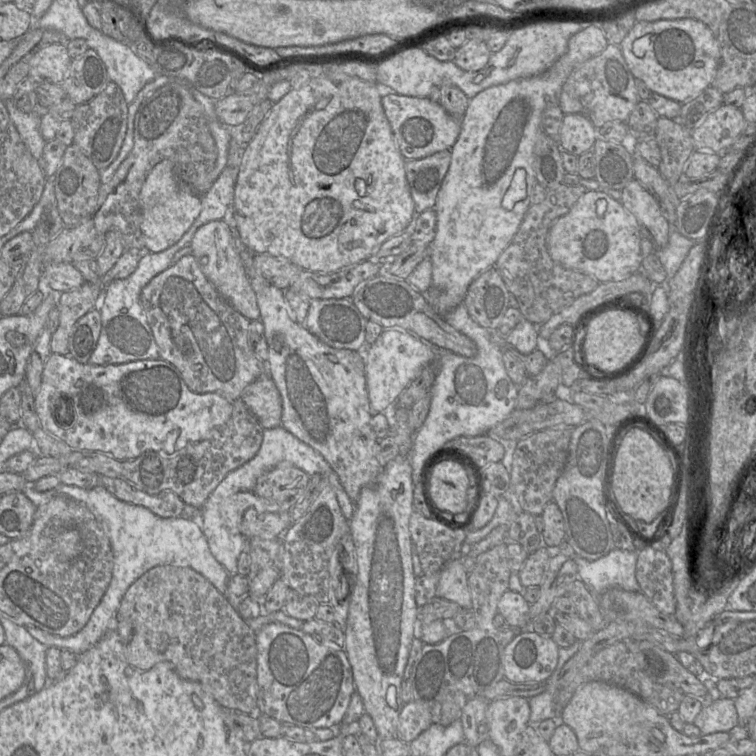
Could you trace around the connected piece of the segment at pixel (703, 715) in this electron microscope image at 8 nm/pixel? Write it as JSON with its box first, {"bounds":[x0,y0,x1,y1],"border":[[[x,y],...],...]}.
{"bounds":[693,697,739,735],"border":[[[721,697],[711,704],[704,704],[693,724],[701,730],[703,735],[730,732],[739,725],[734,700]]]}

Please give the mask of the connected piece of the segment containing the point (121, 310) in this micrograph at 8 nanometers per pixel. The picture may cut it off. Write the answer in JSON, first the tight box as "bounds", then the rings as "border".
{"bounds":[88,245,184,365],"border":[[[175,245],[160,253],[144,253],[140,258],[134,273],[125,279],[113,280],[102,292],[98,309],[101,316],[102,328],[97,342],[97,346],[92,353],[88,363],[92,365],[115,365],[137,360],[160,359],[159,348],[155,342],[153,333],[148,324],[145,312],[140,303],[140,294],[143,288],[158,274],[162,273],[172,265],[174,255],[184,248],[183,246],[175,250]]]}

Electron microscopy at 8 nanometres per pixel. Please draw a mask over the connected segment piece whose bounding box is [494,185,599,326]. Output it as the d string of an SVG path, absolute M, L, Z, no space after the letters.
M561 185L555 190L546 190L546 197L541 203L530 205L517 233L494 265L509 292L516 297L522 318L536 326L540 326L552 314L570 305L578 297L592 292L599 285L594 277L567 269L553 261L547 249L547 235L551 226L569 212L585 191L581 185Z

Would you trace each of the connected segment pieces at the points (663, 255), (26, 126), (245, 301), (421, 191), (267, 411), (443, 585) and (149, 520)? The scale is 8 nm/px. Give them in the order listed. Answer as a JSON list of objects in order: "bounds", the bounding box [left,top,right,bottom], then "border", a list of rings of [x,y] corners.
[{"bounds":[656,225,695,279],"border":[[[670,225],[668,244],[656,250],[656,255],[666,270],[667,279],[676,275],[694,244],[695,241],[686,238],[674,225]]]},{"bounds":[5,99,46,162],"border":[[[7,99],[5,105],[23,143],[39,162],[46,144],[40,133],[41,113],[24,113],[15,106],[11,99]]]},{"bounds":[190,220,260,321],"border":[[[216,220],[200,227],[194,234],[190,247],[201,271],[219,294],[249,321],[260,319],[256,294],[247,277],[245,267],[237,252],[233,232],[224,220]]]},{"bounds":[405,150,451,214],"border":[[[451,150],[440,151],[422,159],[405,161],[406,179],[416,214],[435,207],[450,162]]]},{"bounds":[240,372,282,429],"border":[[[267,372],[243,390],[240,400],[264,429],[280,426],[282,399],[274,381]]]},{"bounds":[436,556,472,609],"border":[[[463,556],[449,561],[441,570],[436,588],[436,597],[457,603],[462,609],[472,609],[472,600],[463,566]]]},{"bounds":[22,484,231,655],"border":[[[60,484],[52,490],[39,492],[29,485],[22,491],[38,507],[62,494],[85,504],[99,519],[109,537],[113,557],[112,579],[99,604],[92,612],[86,625],[76,634],[60,637],[35,626],[26,626],[27,631],[40,643],[69,650],[80,655],[93,647],[108,631],[128,588],[143,574],[157,566],[189,567],[204,576],[226,597],[227,582],[231,577],[212,555],[206,536],[193,520],[186,517],[163,518],[148,508],[124,502],[102,486],[82,489],[77,486]]]}]

